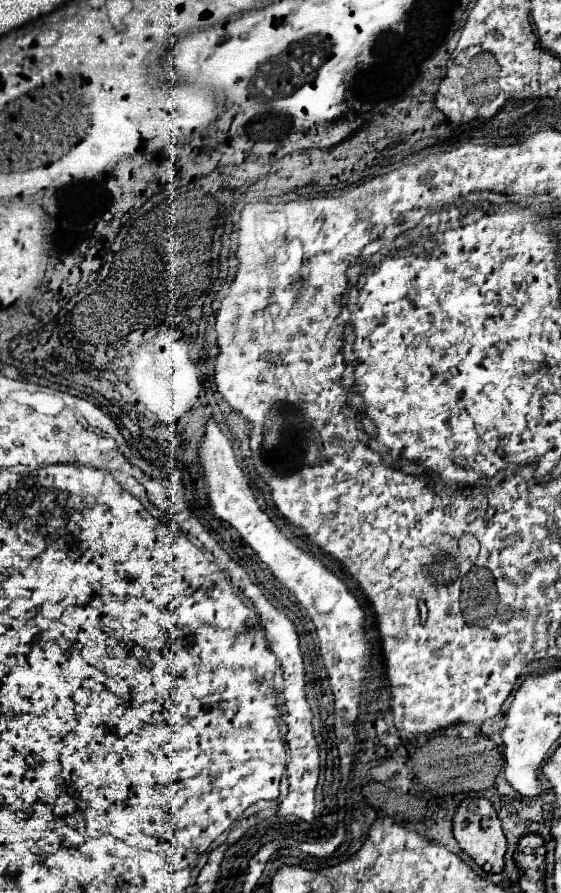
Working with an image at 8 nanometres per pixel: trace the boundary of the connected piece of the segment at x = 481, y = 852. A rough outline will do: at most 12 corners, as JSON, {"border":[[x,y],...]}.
{"border":[[467,797],[453,817],[459,847],[487,873],[505,867],[493,805]]}

